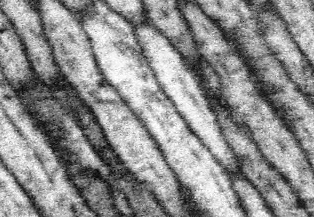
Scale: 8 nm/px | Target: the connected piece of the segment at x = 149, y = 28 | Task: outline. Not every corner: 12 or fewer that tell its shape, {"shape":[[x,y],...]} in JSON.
{"shape":[[146,16],[129,21],[159,89],[232,181],[245,182],[192,65]]}

